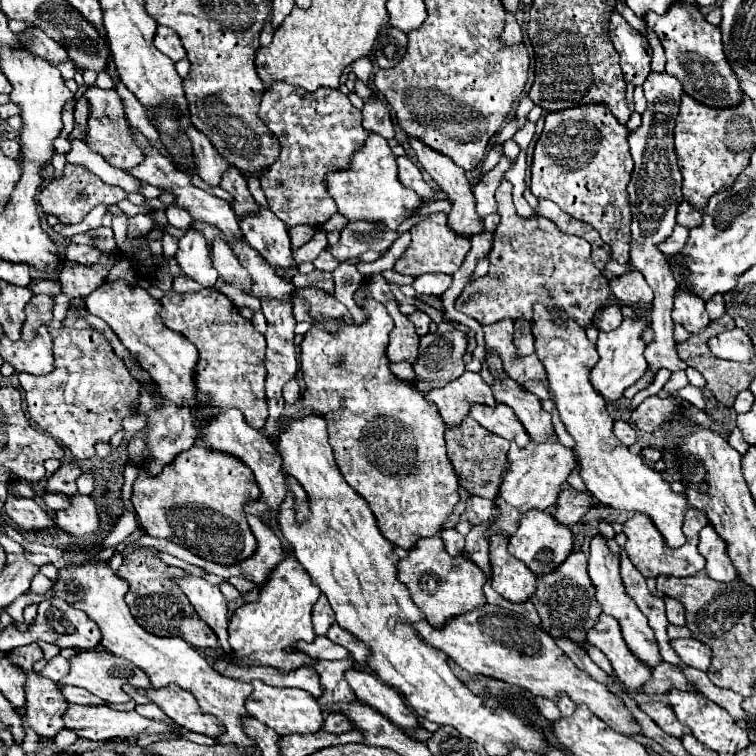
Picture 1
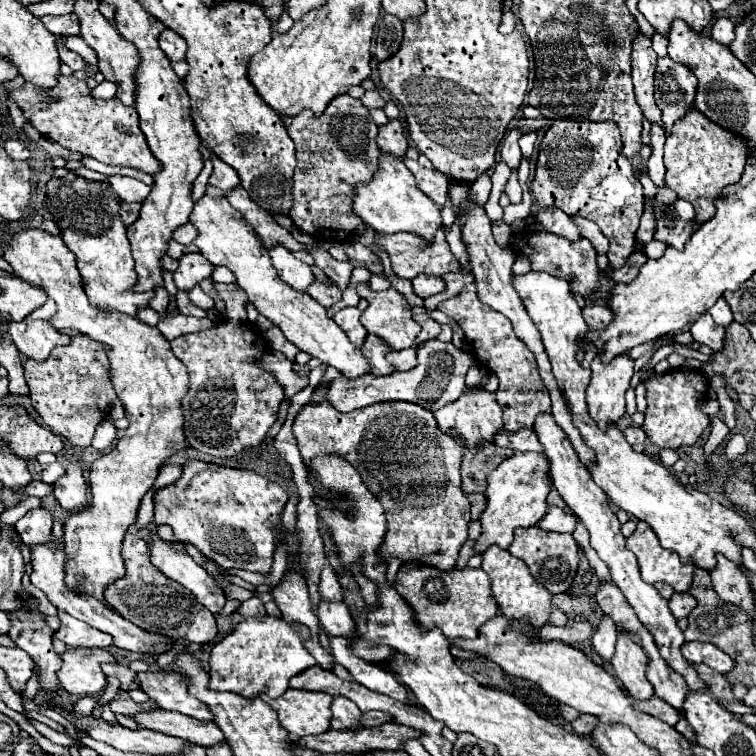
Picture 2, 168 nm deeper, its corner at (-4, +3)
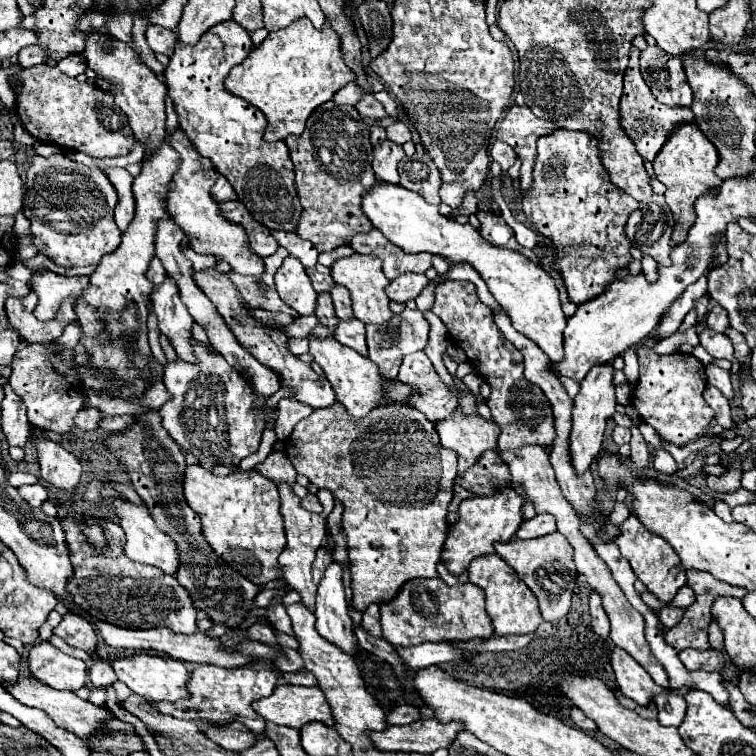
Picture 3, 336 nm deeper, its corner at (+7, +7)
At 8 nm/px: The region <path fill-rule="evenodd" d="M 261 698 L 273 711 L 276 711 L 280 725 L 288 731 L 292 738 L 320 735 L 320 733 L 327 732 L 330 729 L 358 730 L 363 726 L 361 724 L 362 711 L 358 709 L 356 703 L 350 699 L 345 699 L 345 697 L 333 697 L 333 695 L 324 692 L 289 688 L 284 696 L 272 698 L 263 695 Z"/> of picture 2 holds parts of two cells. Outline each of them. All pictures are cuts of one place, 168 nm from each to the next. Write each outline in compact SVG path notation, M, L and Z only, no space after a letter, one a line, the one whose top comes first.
M289 688L284 696L261 698L276 711L280 725L292 738L320 735L330 730L333 695Z
M333 697L331 705L332 717L330 721L330 729L333 730L358 730L363 725L362 711L358 709L356 703L345 699L345 697Z

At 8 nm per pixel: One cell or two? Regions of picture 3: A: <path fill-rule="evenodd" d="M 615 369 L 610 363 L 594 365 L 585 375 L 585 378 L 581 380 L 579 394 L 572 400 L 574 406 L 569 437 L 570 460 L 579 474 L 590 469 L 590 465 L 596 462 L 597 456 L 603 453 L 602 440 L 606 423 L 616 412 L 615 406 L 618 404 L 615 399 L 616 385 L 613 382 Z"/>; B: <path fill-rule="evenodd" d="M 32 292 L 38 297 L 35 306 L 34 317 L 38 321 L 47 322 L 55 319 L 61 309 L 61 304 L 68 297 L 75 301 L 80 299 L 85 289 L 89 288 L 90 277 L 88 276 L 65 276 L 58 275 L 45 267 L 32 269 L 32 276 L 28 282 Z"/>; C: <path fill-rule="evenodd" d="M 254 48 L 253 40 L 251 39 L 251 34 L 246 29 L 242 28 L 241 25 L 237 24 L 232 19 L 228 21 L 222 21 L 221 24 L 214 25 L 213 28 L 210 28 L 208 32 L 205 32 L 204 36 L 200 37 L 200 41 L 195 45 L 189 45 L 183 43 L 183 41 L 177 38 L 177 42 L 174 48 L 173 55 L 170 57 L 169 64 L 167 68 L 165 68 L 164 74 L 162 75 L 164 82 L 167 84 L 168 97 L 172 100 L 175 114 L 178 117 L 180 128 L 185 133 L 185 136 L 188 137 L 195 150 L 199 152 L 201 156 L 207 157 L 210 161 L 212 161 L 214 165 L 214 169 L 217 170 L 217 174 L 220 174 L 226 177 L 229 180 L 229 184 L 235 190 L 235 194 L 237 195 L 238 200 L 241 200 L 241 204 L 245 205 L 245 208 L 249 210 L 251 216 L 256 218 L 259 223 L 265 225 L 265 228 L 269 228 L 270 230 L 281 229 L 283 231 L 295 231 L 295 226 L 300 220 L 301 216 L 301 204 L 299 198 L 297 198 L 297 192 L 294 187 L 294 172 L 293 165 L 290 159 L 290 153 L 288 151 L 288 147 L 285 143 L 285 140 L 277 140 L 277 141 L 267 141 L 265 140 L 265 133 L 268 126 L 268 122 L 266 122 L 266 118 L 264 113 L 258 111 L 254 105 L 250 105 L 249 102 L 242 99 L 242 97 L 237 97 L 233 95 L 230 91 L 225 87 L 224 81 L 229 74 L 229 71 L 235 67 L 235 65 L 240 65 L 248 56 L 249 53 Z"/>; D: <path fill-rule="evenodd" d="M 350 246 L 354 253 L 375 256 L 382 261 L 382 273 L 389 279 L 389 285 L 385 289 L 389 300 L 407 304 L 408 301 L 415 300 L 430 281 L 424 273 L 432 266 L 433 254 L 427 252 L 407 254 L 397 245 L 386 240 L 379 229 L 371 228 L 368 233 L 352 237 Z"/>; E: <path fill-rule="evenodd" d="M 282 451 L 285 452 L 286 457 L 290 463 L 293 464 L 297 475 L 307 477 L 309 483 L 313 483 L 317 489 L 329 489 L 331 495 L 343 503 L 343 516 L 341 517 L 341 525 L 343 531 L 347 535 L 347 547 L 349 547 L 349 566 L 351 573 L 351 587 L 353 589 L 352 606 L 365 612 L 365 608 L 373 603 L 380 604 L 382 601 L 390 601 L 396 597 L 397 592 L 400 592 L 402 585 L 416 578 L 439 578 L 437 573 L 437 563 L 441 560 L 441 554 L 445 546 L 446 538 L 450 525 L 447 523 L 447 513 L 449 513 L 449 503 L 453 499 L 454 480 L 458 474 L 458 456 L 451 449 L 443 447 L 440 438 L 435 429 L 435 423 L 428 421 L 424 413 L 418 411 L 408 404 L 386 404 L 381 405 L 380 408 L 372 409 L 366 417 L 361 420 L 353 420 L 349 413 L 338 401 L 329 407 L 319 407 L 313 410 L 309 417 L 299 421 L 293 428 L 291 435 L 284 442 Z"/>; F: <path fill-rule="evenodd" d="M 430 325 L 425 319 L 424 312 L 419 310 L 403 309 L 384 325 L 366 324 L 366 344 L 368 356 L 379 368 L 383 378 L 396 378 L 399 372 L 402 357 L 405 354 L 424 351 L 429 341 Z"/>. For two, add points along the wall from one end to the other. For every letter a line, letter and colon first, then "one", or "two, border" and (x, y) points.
A: one
B: one
C: one
D: two, border (423, 274), (421, 272), (408, 271), (389, 282)
E: one
F: one

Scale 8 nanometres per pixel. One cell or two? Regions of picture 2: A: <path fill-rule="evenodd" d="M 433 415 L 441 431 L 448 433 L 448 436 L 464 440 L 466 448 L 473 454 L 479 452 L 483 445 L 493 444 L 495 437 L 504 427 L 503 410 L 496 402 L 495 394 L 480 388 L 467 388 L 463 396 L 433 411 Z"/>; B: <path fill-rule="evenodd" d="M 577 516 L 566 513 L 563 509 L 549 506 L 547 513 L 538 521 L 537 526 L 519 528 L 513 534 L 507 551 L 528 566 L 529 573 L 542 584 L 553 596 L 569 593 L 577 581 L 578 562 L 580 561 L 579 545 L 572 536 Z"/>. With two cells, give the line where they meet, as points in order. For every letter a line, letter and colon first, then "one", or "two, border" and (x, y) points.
A: one
B: two, border (536, 527), (542, 528), (545, 531), (569, 532), (571, 534)

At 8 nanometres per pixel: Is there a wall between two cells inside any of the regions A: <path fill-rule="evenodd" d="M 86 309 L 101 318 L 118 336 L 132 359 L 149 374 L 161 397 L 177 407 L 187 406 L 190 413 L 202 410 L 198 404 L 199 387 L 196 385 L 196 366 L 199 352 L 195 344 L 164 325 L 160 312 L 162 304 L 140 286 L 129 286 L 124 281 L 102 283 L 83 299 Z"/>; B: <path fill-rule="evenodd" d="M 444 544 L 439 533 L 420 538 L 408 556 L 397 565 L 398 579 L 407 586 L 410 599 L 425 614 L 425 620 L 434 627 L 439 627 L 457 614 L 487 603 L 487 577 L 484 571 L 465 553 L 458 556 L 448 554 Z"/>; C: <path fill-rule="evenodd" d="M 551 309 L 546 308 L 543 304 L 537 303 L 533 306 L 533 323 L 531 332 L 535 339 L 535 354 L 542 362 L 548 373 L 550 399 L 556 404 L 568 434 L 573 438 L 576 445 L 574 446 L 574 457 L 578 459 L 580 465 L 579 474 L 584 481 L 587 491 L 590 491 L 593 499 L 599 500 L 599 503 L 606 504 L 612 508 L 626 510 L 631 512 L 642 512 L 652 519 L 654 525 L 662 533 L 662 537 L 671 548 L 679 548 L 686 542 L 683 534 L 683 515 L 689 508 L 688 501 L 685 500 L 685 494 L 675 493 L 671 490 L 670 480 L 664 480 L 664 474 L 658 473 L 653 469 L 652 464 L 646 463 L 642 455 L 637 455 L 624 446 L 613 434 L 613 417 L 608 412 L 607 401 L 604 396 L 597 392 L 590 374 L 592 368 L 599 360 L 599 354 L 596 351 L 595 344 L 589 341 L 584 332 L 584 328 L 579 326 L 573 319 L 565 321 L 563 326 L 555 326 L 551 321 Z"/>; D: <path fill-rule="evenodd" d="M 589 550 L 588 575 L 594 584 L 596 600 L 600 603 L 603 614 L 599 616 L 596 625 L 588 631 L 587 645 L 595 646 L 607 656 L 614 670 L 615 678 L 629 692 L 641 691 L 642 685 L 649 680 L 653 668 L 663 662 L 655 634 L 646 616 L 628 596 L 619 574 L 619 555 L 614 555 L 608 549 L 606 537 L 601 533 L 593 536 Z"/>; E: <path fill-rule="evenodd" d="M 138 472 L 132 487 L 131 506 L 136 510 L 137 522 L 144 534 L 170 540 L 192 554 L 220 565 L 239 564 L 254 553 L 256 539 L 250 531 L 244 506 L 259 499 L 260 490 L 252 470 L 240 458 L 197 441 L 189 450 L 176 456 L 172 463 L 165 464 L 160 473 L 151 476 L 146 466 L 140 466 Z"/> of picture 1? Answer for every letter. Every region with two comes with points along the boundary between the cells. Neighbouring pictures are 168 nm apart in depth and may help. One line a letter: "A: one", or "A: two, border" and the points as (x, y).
A: one
B: one
C: one
D: two, border (603, 613), (613, 615), (617, 619), (624, 642), (652, 669)
E: one

